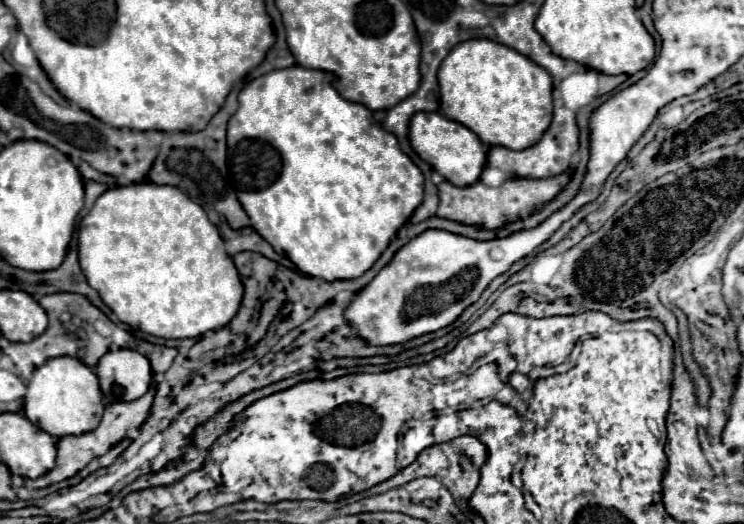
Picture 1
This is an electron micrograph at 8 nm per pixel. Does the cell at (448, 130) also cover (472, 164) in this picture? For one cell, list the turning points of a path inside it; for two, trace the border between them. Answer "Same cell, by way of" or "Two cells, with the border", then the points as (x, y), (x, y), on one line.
Same cell, by way of (457, 148)

